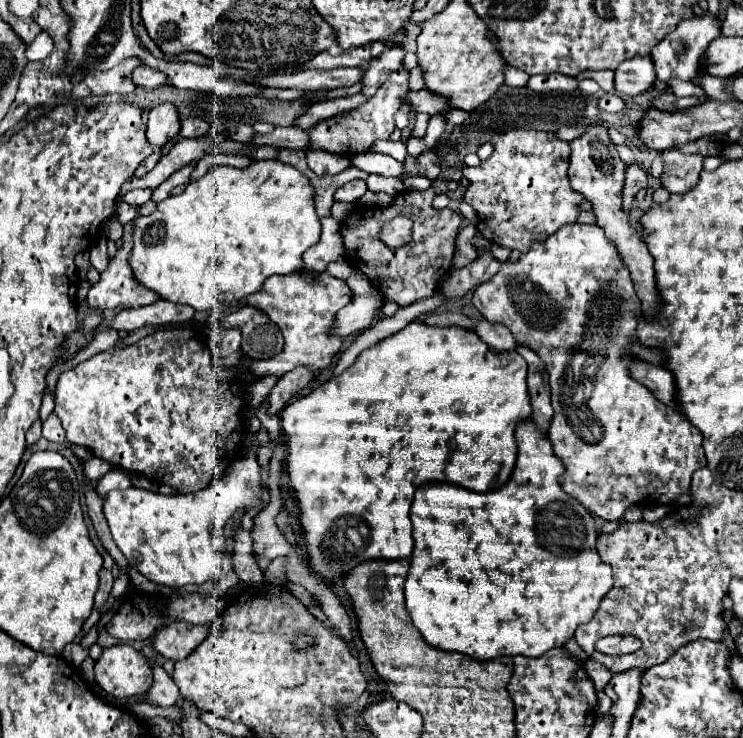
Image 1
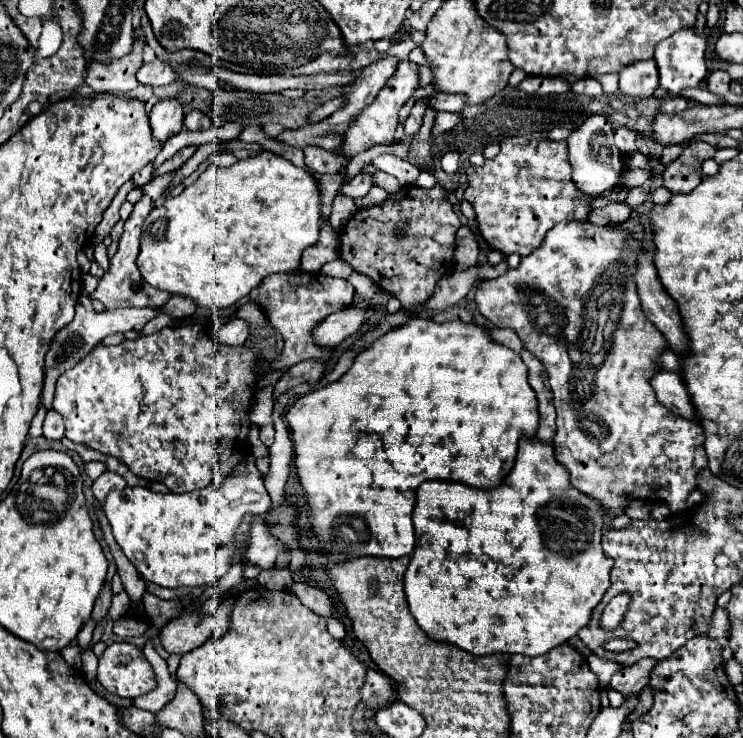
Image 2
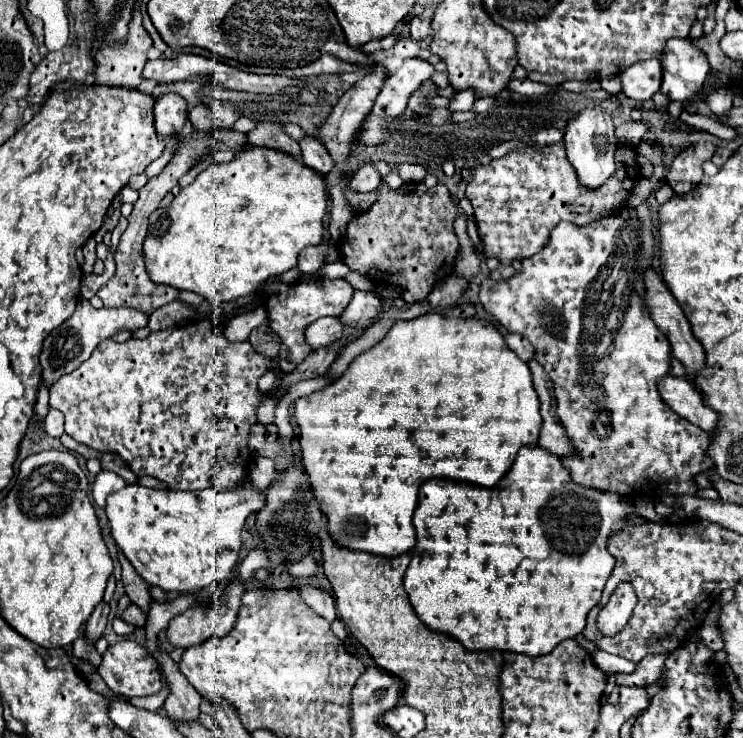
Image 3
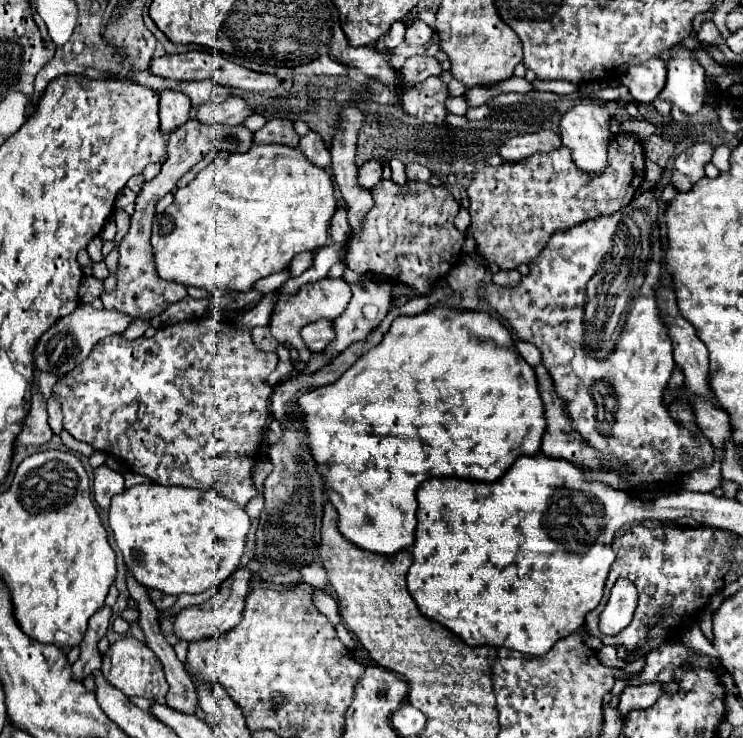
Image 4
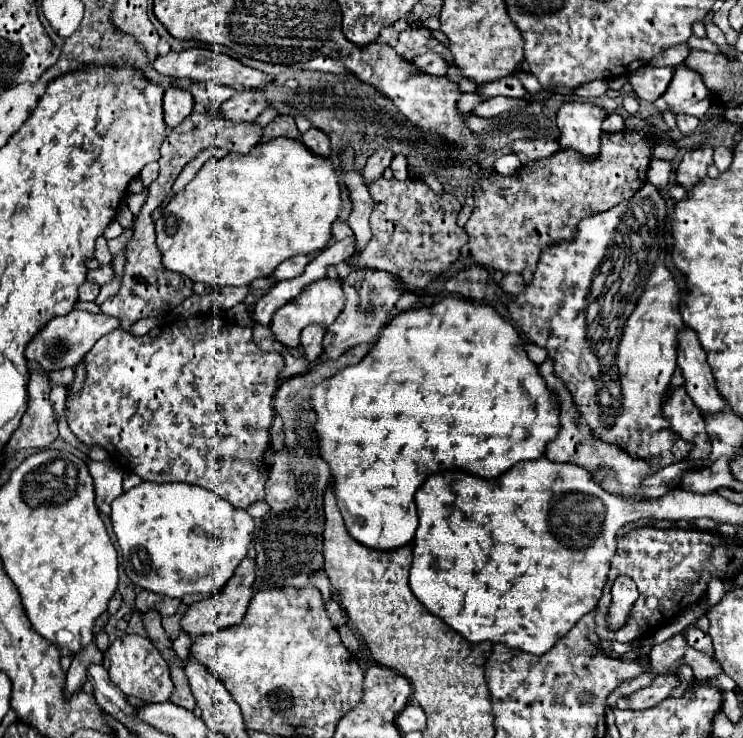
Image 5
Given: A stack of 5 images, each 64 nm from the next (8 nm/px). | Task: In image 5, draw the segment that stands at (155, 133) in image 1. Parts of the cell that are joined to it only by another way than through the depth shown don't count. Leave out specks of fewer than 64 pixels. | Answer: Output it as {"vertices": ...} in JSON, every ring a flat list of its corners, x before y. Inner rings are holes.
{"vertices":[[166,88,164,92,164,122,168,128,174,128,180,124,186,116,192,114,194,98,190,92,180,88]]}

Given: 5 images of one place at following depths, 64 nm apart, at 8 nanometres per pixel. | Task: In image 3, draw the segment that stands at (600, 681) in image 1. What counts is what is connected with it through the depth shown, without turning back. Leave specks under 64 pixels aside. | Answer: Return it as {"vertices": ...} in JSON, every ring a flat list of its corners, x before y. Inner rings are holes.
{"vertices":[[596,650,592,654,592,662,596,664,596,668,604,670,606,674,616,674,616,672,626,672,630,674,634,670,634,662,626,660,626,658,620,658,620,656,614,656,614,654,608,654,608,652,602,652,602,650]]}

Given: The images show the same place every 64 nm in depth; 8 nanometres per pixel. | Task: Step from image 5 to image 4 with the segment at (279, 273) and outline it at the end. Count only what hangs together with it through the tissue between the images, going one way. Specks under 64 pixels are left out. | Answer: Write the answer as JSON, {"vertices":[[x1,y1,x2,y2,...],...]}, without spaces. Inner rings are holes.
{"vertices":[[302,252,300,256,294,256,288,270,292,272,292,276,300,276,304,270,308,270,312,266,312,262,314,262,314,252]]}

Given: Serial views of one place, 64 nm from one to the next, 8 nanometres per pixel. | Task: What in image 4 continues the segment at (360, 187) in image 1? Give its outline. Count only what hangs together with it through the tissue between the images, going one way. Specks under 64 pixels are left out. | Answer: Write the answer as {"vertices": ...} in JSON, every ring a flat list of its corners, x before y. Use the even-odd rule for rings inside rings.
{"vertices":[[370,160,358,170,358,184,366,190,372,190,382,178,382,164,378,160]]}

